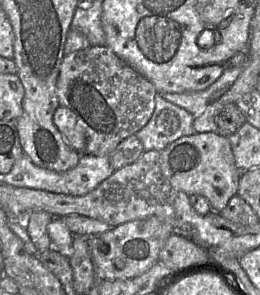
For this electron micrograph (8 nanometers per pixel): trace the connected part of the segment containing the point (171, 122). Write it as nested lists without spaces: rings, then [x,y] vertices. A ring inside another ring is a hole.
[[[157,92],[152,117],[135,135],[145,151],[162,151],[175,140],[196,133],[194,118],[186,109],[167,101]]]

